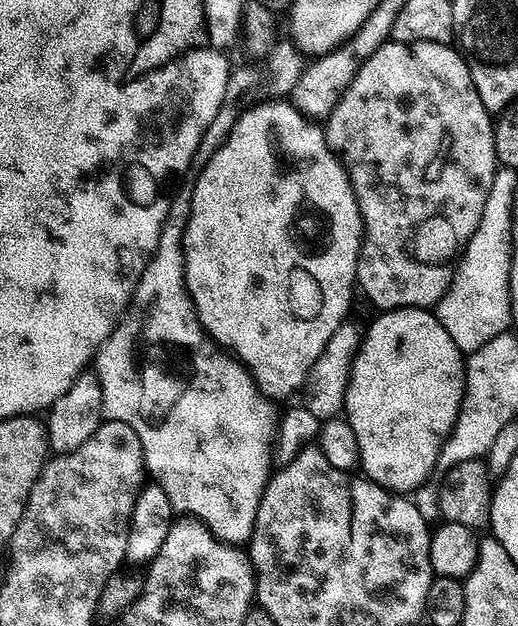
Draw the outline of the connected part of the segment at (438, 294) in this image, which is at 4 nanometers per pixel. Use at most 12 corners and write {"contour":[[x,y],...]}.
{"contour":[[386,41],[323,132],[380,312],[435,307],[498,169],[446,42]]}

